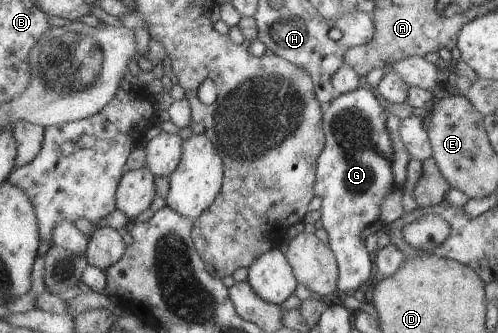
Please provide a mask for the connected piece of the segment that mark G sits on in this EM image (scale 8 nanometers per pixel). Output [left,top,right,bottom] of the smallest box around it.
[314,85,393,295]

